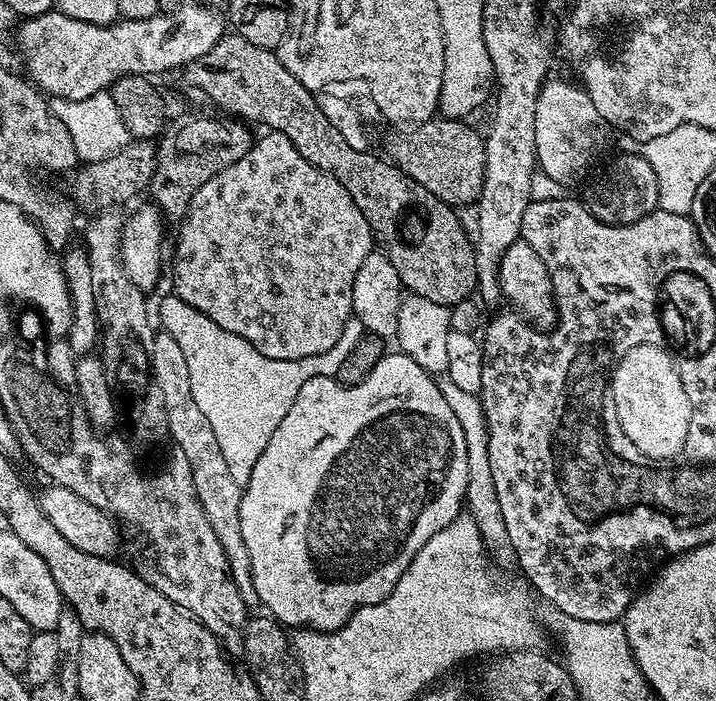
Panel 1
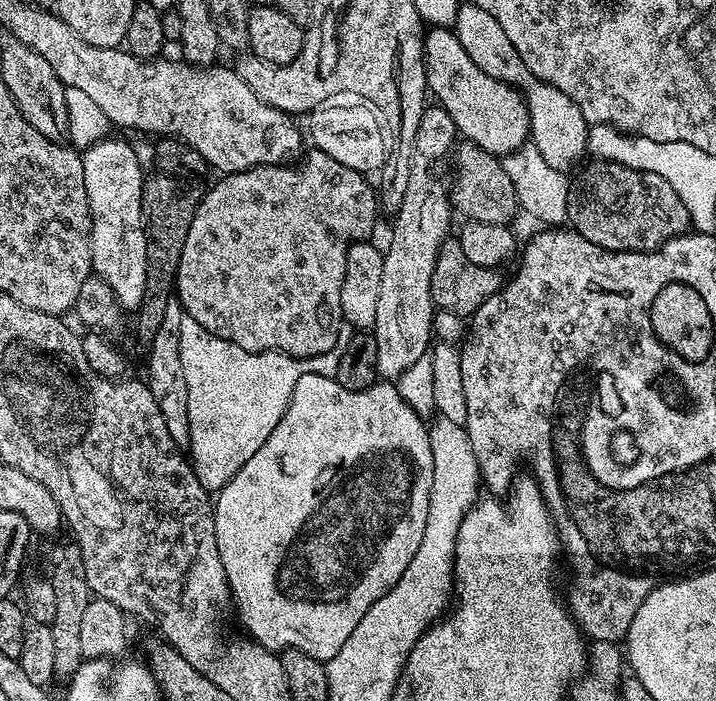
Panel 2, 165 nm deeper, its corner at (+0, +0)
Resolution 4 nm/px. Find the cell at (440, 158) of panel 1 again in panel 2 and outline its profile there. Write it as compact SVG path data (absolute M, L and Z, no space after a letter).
M460 142L454 148L456 173L450 176L450 199L457 213L464 215L465 221L474 223L494 223L511 225L512 215L517 215L518 205L514 192L514 182L506 174L504 161L499 155L487 153L476 144Z

